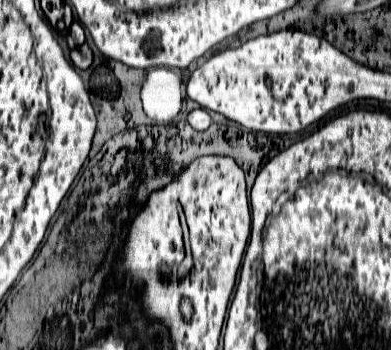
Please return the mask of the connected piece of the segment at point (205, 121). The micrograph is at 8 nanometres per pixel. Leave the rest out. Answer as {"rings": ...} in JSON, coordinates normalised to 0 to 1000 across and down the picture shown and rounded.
{"rings":[[[491,314],[486,326],[481,326],[481,354],[491,360],[491,366],[501,366],[501,371],[527,371],[532,360],[537,360],[537,331],[532,331],[532,320],[527,314]]]}

